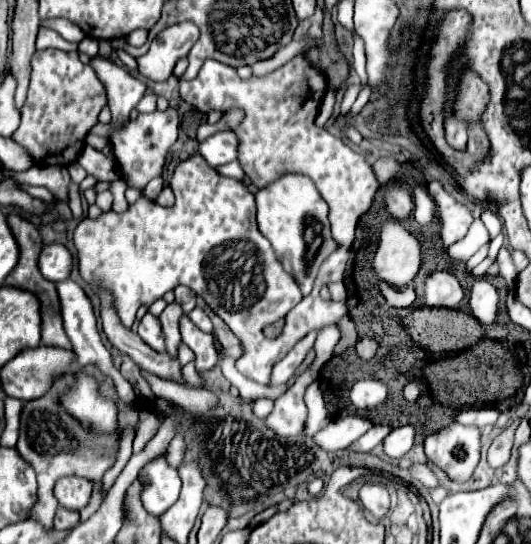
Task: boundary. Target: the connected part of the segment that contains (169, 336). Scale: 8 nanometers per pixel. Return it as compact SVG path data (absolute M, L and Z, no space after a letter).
M169 303L165 307L165 311L159 315L161 327L163 327L163 335L165 335L165 343L167 343L167 353L171 357L177 359L177 349L181 345L181 335L179 335L179 319L181 319L183 311L179 303Z

